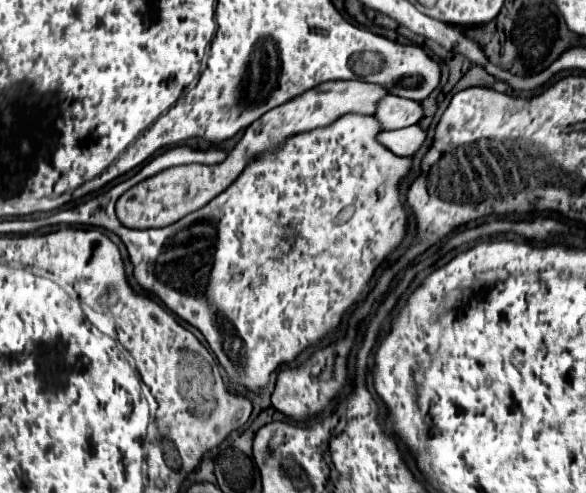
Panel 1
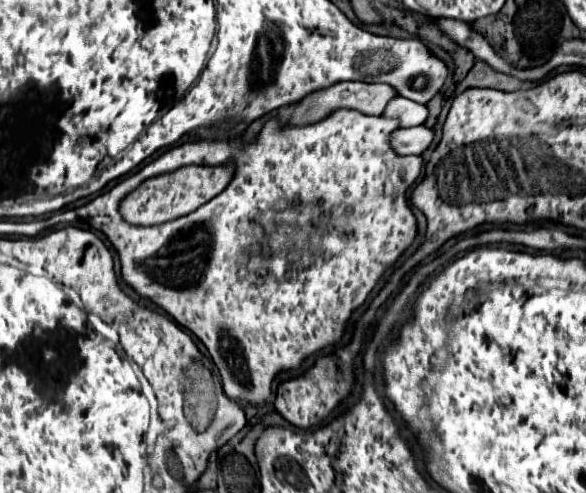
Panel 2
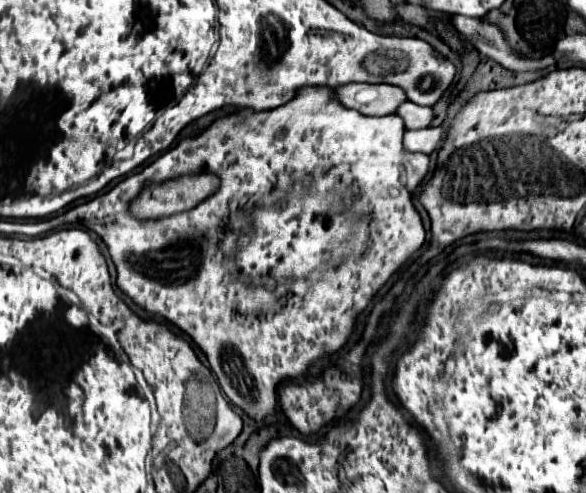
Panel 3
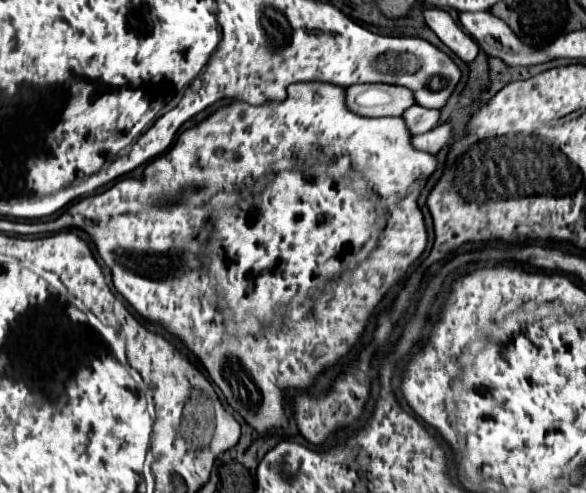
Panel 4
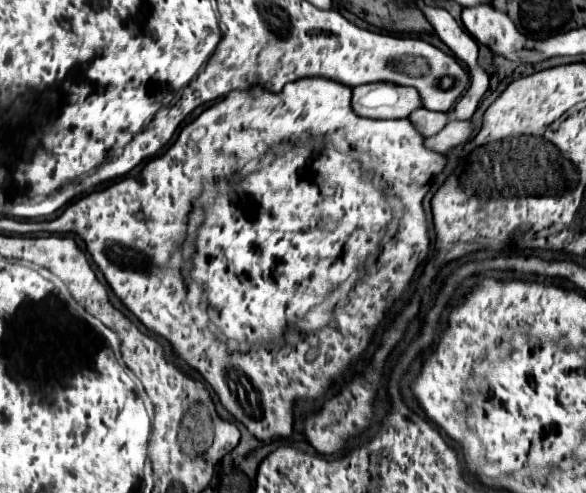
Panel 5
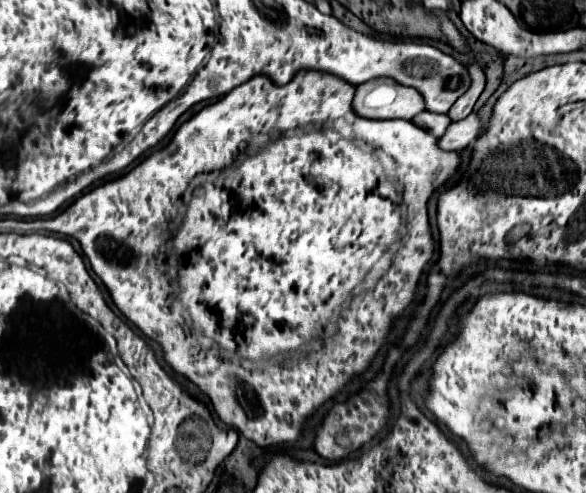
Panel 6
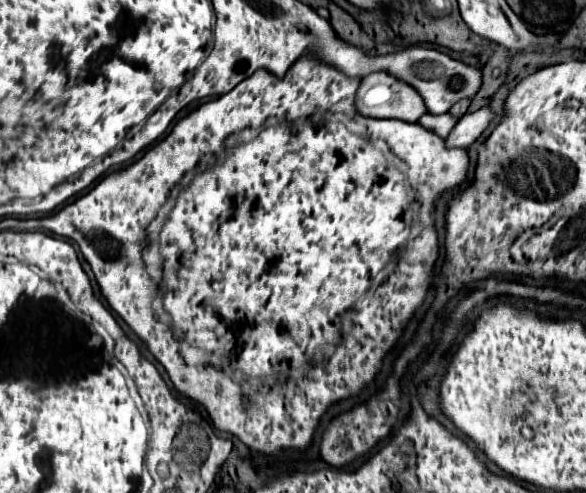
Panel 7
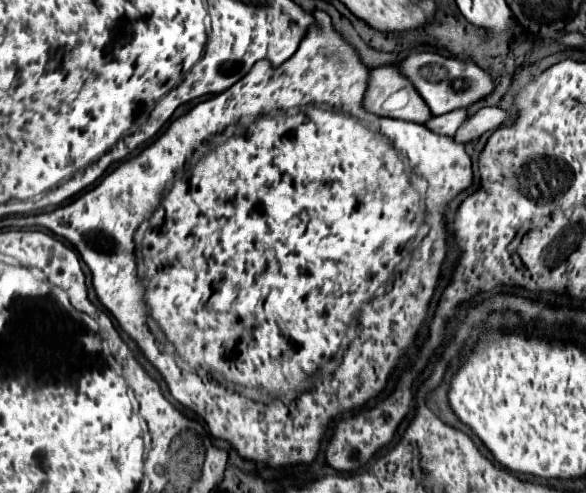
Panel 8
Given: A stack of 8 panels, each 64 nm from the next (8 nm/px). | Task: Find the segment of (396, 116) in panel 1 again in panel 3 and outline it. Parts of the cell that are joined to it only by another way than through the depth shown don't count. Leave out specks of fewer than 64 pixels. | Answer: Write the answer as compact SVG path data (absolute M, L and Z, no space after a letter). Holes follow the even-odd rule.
M404 102L398 108L398 116L402 116L406 130L422 130L428 128L432 118L434 118L434 110L426 108L426 106L418 106L414 102Z

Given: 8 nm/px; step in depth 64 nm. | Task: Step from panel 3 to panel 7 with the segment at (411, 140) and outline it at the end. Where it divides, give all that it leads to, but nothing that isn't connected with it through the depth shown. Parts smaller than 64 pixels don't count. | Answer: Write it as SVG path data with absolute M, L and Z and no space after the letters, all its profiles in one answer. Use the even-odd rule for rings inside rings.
M488 106L480 108L474 114L464 114L462 120L456 124L456 128L450 132L450 136L446 138L446 146L468 148L490 126L492 118L494 118L494 112Z

